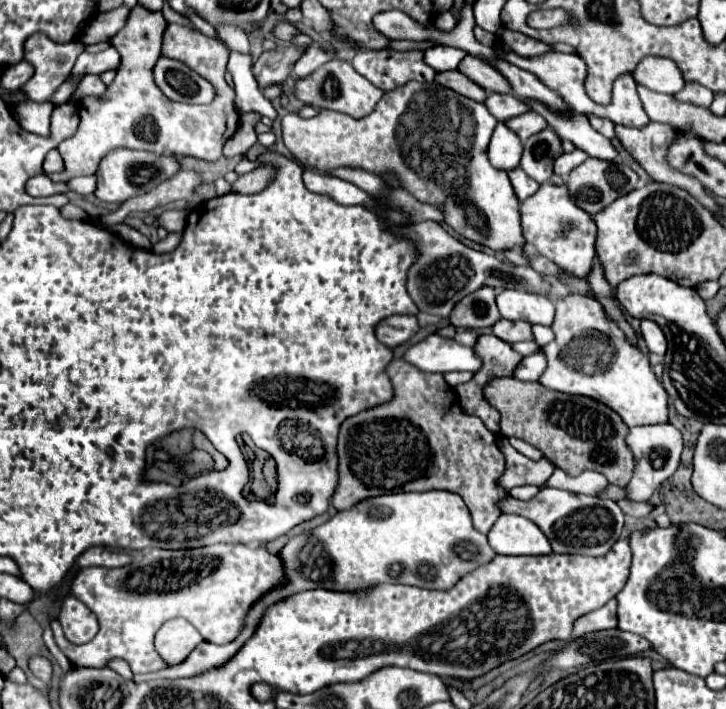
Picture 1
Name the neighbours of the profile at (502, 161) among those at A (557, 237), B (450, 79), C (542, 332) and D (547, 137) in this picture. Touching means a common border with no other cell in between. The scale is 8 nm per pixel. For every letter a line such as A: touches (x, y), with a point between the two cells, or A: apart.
A: apart
B: apart
C: apart
D: touches (521, 154)

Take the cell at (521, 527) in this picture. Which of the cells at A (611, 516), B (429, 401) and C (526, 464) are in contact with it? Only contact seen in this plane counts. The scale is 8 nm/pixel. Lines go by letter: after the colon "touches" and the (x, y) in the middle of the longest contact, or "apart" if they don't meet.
A: touches (533, 523)
B: touches (493, 524)
C: apart

